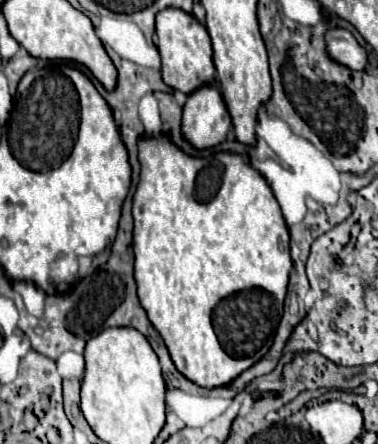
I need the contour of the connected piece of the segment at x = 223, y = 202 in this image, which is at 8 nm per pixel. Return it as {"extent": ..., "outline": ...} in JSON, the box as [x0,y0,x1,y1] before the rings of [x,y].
{"extent":[132,136,292,388],"outline":[[[168,136],[160,138],[140,138],[138,142],[138,160],[140,160],[140,180],[136,186],[134,202],[132,202],[132,218],[134,218],[134,240],[132,240],[132,250],[134,250],[134,278],[138,284],[138,300],[142,308],[148,314],[148,320],[152,326],[158,330],[162,336],[170,358],[178,372],[182,372],[188,380],[202,388],[218,388],[230,384],[230,380],[238,378],[246,368],[254,366],[258,360],[262,360],[276,336],[278,322],[282,318],[284,310],[284,298],[286,298],[286,288],[288,288],[288,276],[292,270],[292,258],[290,258],[290,246],[288,246],[288,228],[284,224],[280,206],[272,194],[272,188],[268,182],[238,154],[212,154],[210,158],[192,158],[178,150]]]}

